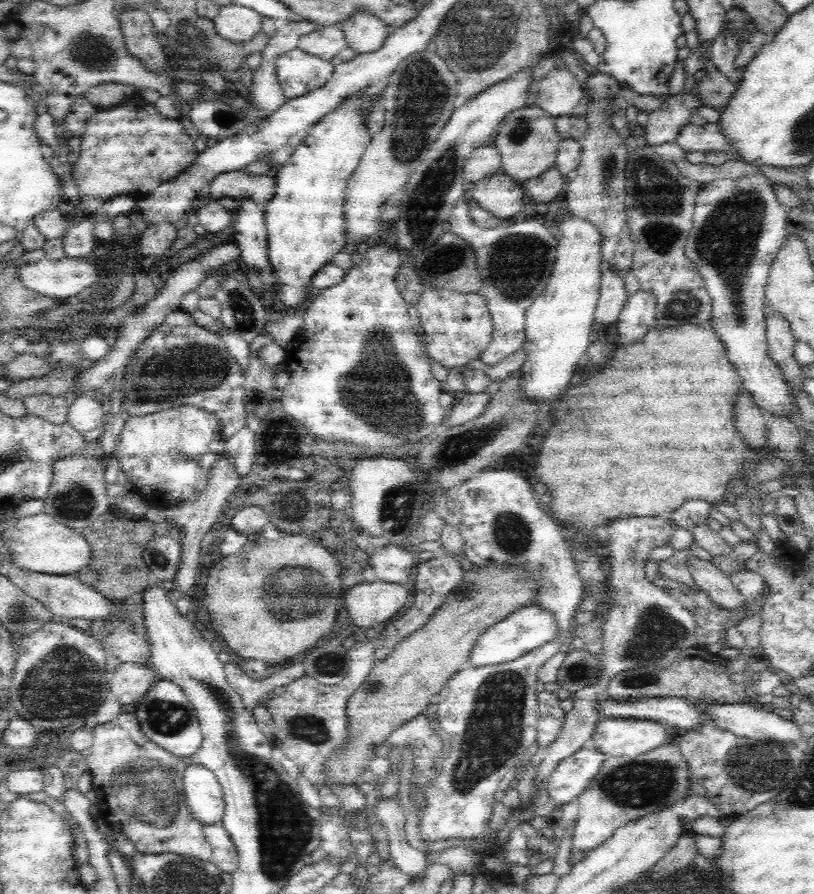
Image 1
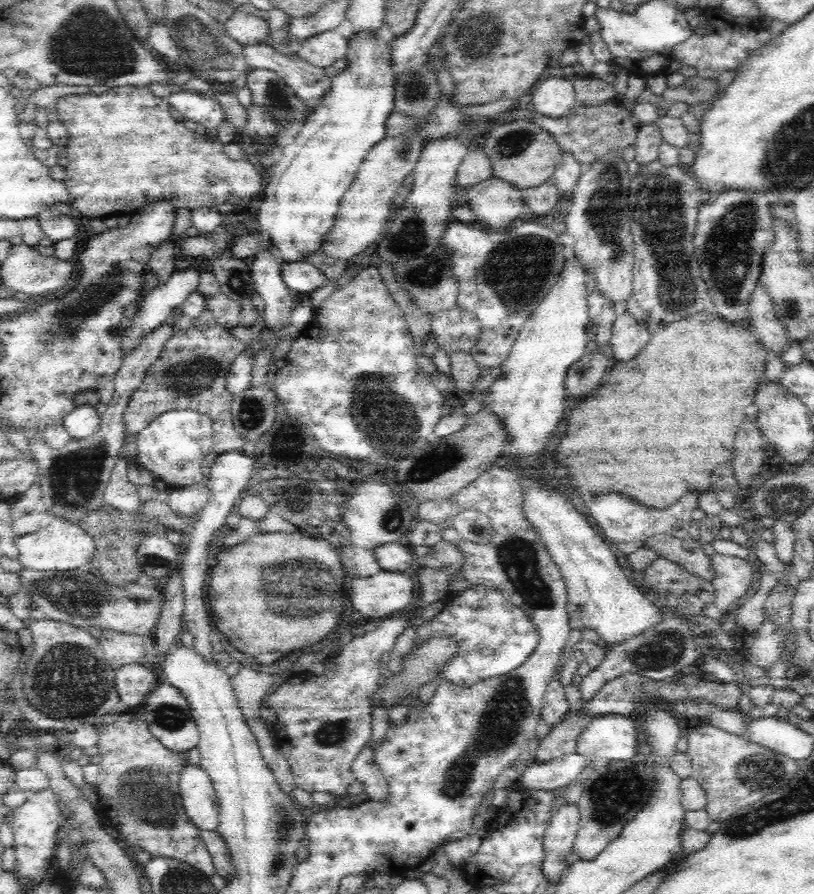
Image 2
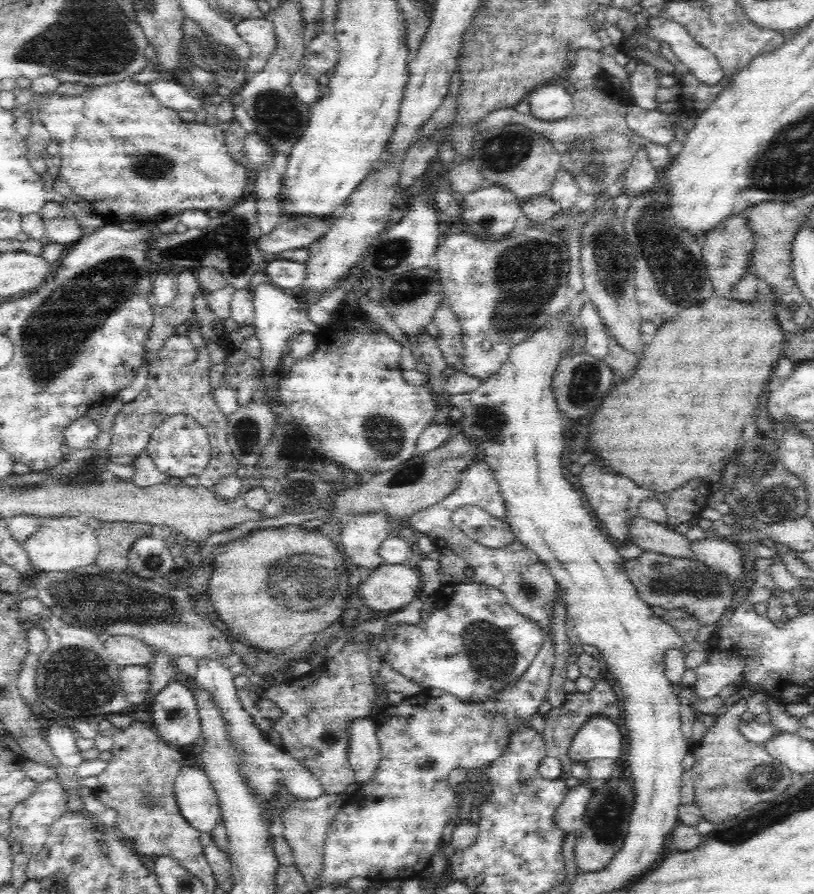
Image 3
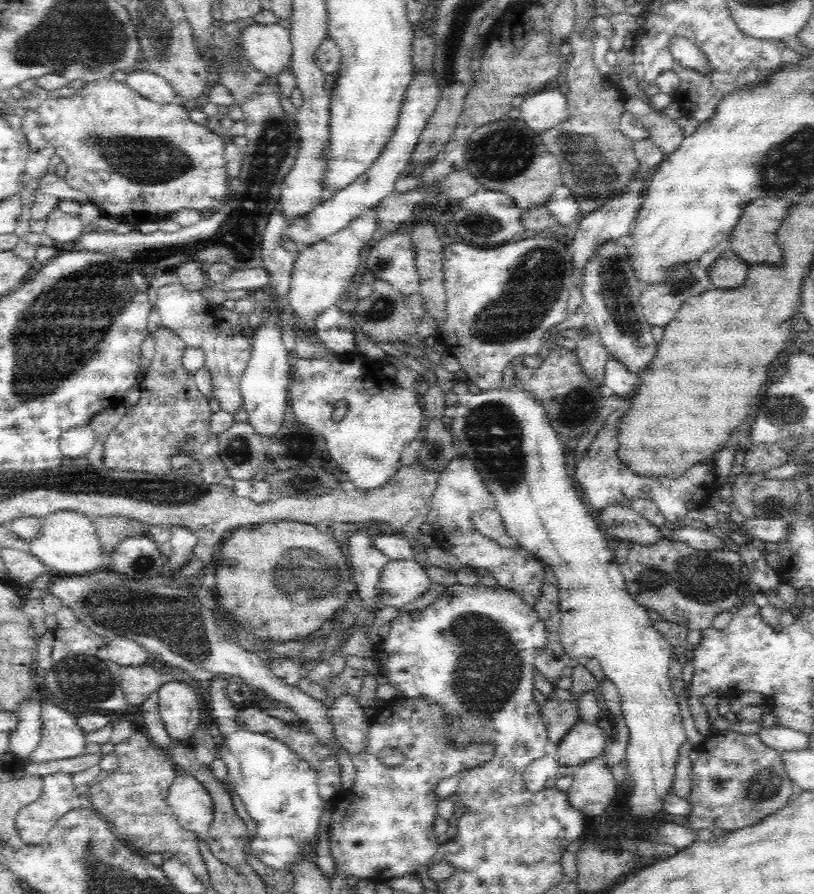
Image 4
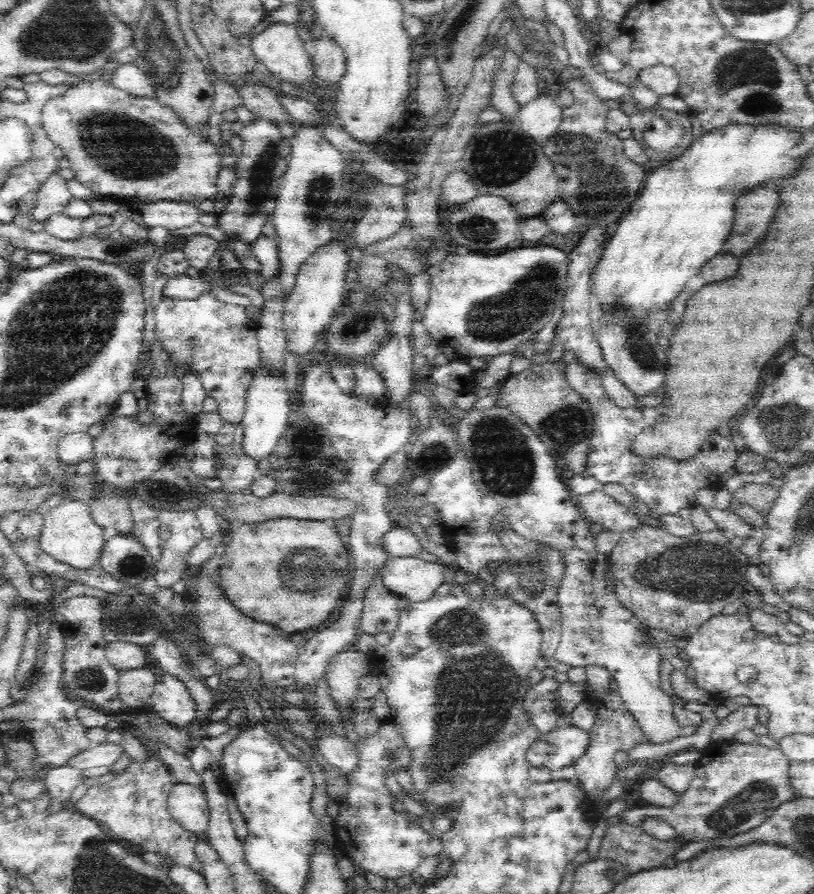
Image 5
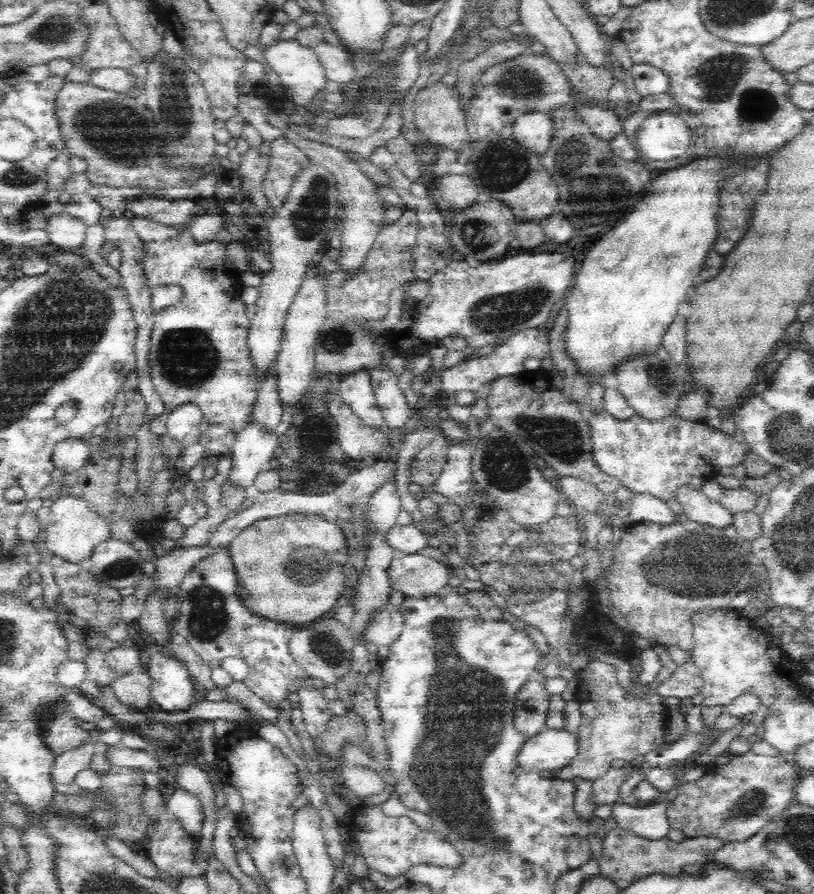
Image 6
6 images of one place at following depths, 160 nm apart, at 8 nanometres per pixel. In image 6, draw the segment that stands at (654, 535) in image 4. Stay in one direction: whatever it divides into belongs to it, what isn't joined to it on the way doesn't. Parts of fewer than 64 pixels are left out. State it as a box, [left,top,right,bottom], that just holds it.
[553,475,604,513]

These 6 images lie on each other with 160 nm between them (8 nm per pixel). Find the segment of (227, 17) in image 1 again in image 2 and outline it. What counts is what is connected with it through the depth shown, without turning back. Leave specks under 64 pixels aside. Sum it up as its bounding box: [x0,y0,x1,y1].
[225,12,270,45]

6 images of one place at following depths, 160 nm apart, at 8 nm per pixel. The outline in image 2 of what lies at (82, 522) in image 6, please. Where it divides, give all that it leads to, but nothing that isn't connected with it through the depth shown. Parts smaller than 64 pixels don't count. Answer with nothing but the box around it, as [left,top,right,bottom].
[13,510,95,572]

